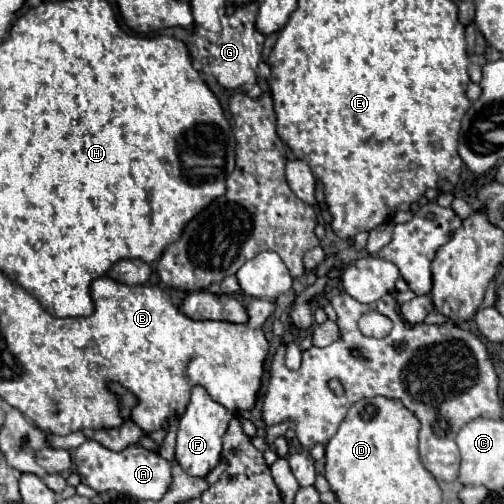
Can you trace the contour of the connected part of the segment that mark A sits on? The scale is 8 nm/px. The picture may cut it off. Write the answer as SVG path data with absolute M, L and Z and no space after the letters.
M85 440L75 450L75 464L81 482L95 488L97 492L117 490L141 500L159 500L171 484L171 462L137 444L131 444L121 452L113 452L103 444L99 444L97 440Z

